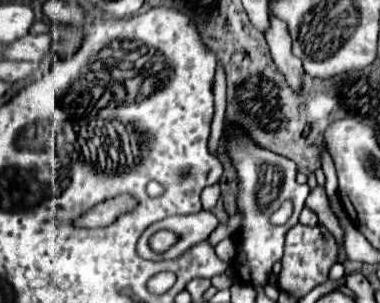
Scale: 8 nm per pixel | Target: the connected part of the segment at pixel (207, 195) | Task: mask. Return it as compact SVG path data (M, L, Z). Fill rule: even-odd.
M210 185L210 187L206 187L206 189L202 191L202 205L204 205L204 209L210 211L210 209L216 205L218 197L220 197L220 185Z

